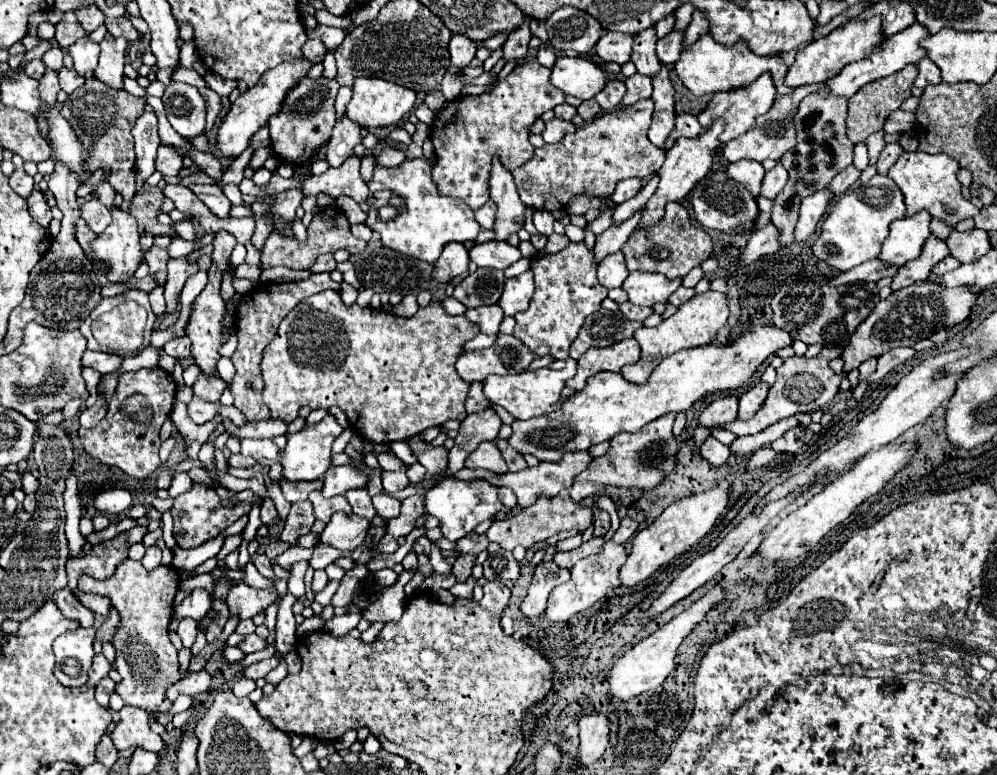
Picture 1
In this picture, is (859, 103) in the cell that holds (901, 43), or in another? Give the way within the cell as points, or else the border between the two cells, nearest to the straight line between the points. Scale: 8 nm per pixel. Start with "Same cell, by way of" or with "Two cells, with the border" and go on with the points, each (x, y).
Two cells, with the border (849, 98), (857, 91), (860, 91), (861, 87), (867, 86), (867, 83), (897, 74), (897, 71), (901, 71), (906, 66), (916, 64)

